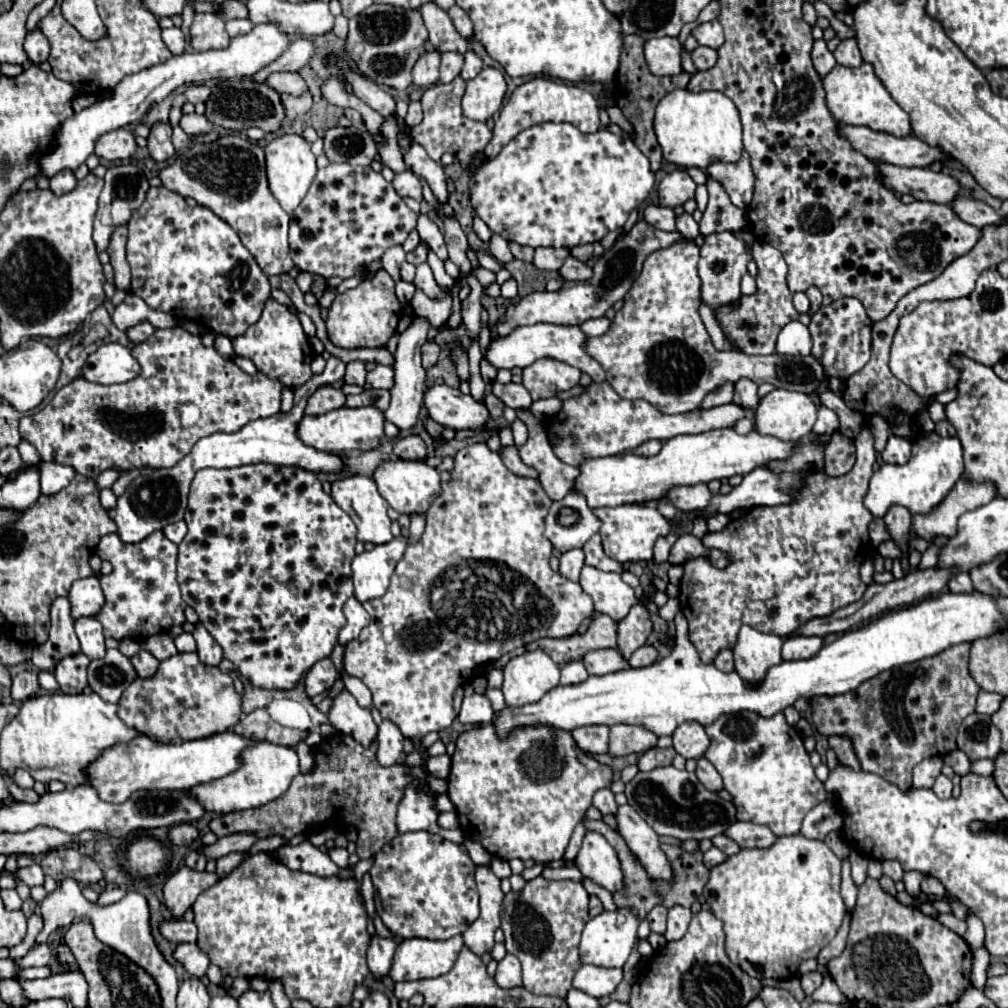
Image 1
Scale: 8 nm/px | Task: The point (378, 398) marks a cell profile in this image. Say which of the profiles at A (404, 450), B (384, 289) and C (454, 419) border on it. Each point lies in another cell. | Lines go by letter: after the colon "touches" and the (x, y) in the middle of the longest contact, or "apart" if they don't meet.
A: apart
B: apart
C: apart

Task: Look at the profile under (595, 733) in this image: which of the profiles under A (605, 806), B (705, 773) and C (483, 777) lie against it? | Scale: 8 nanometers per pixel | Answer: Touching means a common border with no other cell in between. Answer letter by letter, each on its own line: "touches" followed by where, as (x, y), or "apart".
A: apart
B: apart
C: touches (576, 743)

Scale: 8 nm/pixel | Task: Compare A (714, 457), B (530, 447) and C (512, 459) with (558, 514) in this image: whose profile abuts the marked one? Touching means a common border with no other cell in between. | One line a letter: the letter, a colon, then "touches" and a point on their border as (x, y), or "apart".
A: touches (585, 499)
B: touches (564, 496)
C: apart

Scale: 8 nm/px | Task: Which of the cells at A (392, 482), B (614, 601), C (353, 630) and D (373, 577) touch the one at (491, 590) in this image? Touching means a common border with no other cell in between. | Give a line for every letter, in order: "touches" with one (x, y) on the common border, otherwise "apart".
A: touches (435, 497)
B: touches (588, 595)
C: touches (363, 627)
D: touches (390, 576)

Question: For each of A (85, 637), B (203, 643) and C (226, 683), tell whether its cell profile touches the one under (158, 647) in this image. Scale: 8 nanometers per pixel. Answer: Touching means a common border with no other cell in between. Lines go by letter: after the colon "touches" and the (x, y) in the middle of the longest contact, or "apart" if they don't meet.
A: apart
B: apart
C: touches (168, 657)

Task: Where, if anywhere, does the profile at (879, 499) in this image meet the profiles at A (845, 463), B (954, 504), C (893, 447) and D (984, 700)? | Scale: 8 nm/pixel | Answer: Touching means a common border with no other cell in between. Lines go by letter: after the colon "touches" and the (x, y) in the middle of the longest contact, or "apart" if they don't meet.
A: apart
B: touches (941, 499)
C: touches (907, 461)
D: apart

